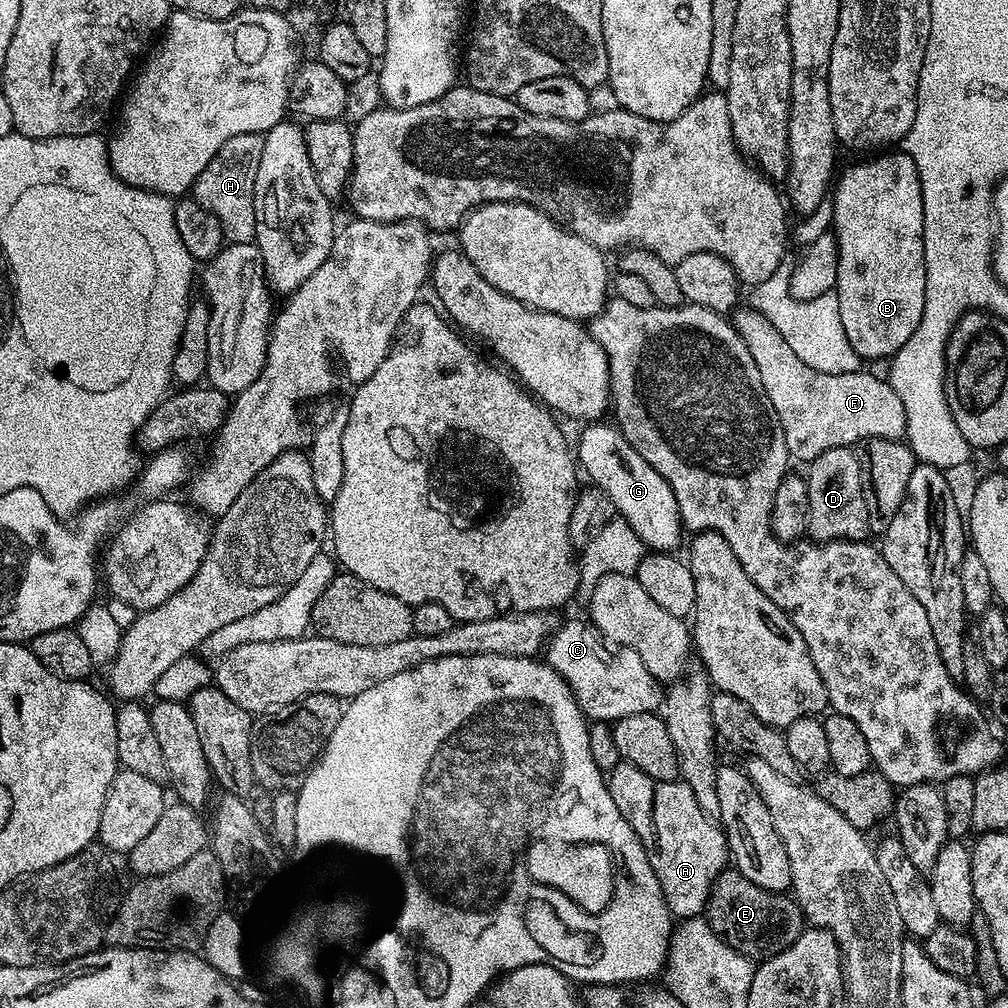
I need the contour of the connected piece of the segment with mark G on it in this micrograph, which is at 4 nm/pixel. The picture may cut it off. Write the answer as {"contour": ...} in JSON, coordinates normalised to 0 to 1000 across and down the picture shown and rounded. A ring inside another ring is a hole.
{"contour":[[[583,419],[578,422],[575,441],[569,444],[578,471],[580,468],[590,483],[605,490],[605,498],[609,498],[614,515],[629,522],[629,530],[637,534],[640,545],[670,549],[675,540],[677,521],[669,486],[665,486],[661,474],[657,474],[657,470],[653,470],[653,466],[649,466],[649,462],[645,462],[645,458],[641,458],[641,454],[637,454],[625,438],[621,438],[614,425],[599,420]]]}

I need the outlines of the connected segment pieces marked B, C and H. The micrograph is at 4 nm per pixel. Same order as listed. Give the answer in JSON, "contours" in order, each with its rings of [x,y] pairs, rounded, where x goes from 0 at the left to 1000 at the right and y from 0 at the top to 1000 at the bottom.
{"contours":[[[[885,149],[870,155],[873,155],[870,159],[857,159],[854,163],[839,168],[837,172],[834,170],[823,194],[826,222],[824,225],[831,240],[831,276],[827,289],[835,324],[857,359],[877,356],[880,358],[888,353],[911,327],[919,304],[917,201],[911,165],[907,157],[903,157],[896,149]]],[[[563,615],[561,619],[559,616],[553,622],[542,640],[542,658],[563,678],[580,711],[587,716],[610,716],[625,712],[625,708],[651,706],[657,693],[656,676],[648,673],[632,647],[624,643],[608,642],[591,624],[590,619],[579,615]]],[[[257,131],[232,133],[204,161],[204,169],[196,173],[190,182],[188,190],[193,198],[216,220],[220,220],[220,228],[225,241],[248,241],[254,237],[254,201],[252,200],[252,185],[256,181],[256,169],[260,165],[260,149],[262,148],[262,135]]]]}

